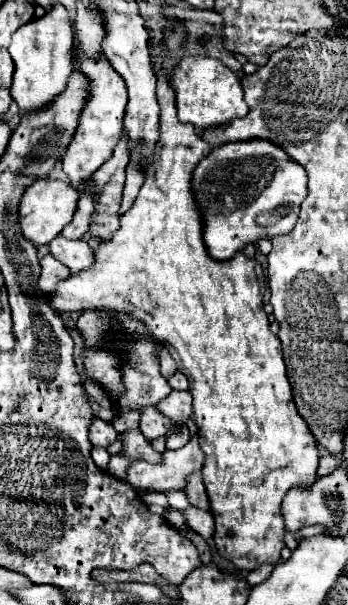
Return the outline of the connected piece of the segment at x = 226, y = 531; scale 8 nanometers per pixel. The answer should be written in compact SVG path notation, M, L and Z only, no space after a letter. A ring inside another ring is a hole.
M162 74L158 76L158 104L160 104L160 140L156 144L156 152L154 152L154 164L146 170L146 180L144 186L140 188L140 194L136 198L136 202L132 204L132 208L120 216L120 228L114 232L114 236L108 242L102 242L98 246L98 250L94 252L96 262L88 268L82 270L78 274L70 274L68 278L64 278L62 282L56 284L54 292L50 292L46 298L52 304L52 308L58 314L64 312L86 312L86 310L118 310L124 314L132 314L134 318L140 318L146 326L148 332L164 346L168 348L170 356L176 360L178 370L188 378L188 392L192 394L192 404L194 404L194 422L198 426L198 438L200 438L200 448L204 452L204 466L202 466L202 474L204 474L204 486L206 486L206 494L210 500L210 512L214 516L216 528L214 528L214 544L220 552L220 556L224 556L226 560L230 560L236 570L246 570L252 572L256 570L260 564L278 564L280 562L280 552L286 546L284 544L284 534L286 534L286 526L284 526L284 518L280 512L280 502L286 496L286 492L290 488L308 488L316 482L316 470L318 470L318 448L316 448L316 440L312 436L312 432L308 430L304 418L300 418L294 402L292 402L292 388L290 382L286 378L286 366L282 360L282 350L280 350L280 340L278 336L274 336L270 332L270 322L268 316L264 312L264 304L262 304L262 292L260 286L265 281L264 270L259 263L246 258L242 252L238 252L234 258L224 260L224 262L216 262L206 254L206 246L202 242L202 218L200 212L194 204L192 192L190 192L190 174L192 168L196 166L196 162L200 162L200 158L204 158L212 146L208 146L208 142L204 142L198 134L198 130L192 124L182 124L176 118L176 106L174 106L174 90L168 86L168 76Z

